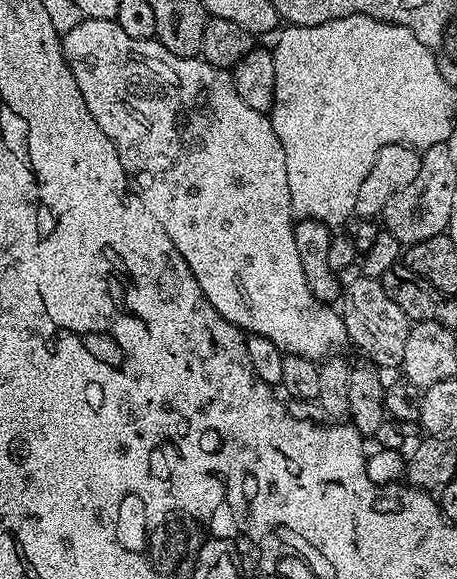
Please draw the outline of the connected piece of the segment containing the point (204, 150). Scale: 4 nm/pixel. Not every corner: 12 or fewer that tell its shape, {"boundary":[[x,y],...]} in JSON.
{"boundary":[[87,17],[68,67],[208,303],[321,362],[288,163],[225,69]]}

